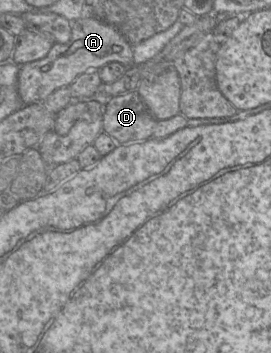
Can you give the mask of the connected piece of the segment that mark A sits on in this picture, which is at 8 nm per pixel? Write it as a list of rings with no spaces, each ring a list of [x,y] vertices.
[[[86,16],[72,22],[68,43],[55,43],[45,58],[20,66],[18,94],[24,105],[42,103],[55,90],[70,86],[81,74],[100,70],[111,62],[119,62],[127,68],[134,66],[133,46],[114,26],[94,16]]]

